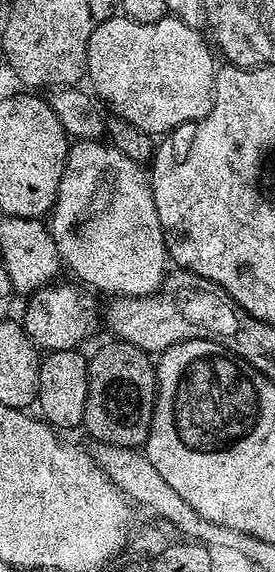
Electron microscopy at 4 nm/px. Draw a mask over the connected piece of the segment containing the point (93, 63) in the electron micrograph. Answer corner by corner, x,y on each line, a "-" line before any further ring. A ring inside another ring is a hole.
122,17
95,23
89,37
86,70
89,79
91,75
92,85
95,86
94,94
99,94
112,107
110,110
114,114
120,115
122,119
152,137
162,137
175,127
199,122
211,108
211,98
215,96
217,70
216,56
213,51
211,56
211,51
207,48
208,40
203,40
199,34
196,28
185,25
174,17
149,25
141,25
137,21

